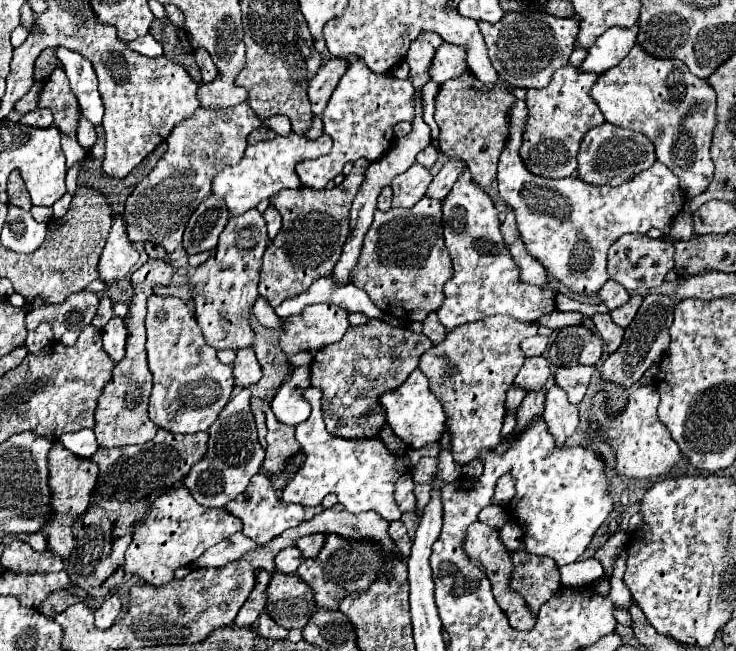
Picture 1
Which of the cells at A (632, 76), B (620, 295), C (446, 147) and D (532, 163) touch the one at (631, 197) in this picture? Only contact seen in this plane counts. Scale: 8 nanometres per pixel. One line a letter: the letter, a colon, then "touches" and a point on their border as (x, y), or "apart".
A: touches (676, 176)
B: touches (602, 285)
C: touches (505, 140)
D: touches (521, 158)

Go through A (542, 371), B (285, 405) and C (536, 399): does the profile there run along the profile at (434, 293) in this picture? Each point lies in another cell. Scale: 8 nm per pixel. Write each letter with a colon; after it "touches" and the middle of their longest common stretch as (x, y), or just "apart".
A: apart
B: apart
C: apart

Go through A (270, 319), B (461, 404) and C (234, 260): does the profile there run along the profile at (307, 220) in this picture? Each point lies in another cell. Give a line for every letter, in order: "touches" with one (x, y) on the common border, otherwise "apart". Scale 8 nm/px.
A: touches (267, 301)
B: apart
C: touches (261, 267)

